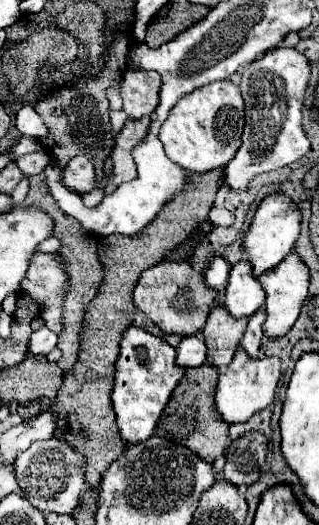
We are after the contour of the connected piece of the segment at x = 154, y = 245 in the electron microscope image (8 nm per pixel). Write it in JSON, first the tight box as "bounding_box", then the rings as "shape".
{"bounding_box":[54,167,224,491],"shape":[[[218,167],[216,171],[196,175],[188,181],[186,191],[174,195],[162,211],[152,219],[150,225],[146,225],[136,235],[108,235],[98,239],[98,259],[102,263],[102,283],[98,287],[98,293],[86,307],[86,315],[82,321],[82,345],[80,355],[74,367],[64,373],[64,383],[56,395],[54,401],[54,415],[56,415],[56,433],[54,437],[62,437],[60,419],[68,423],[64,427],[70,437],[64,439],[70,441],[70,445],[86,457],[86,485],[94,491],[100,485],[102,473],[114,459],[118,459],[126,451],[126,443],[120,437],[120,431],[116,427],[116,415],[112,411],[112,399],[110,391],[114,387],[114,363],[118,359],[118,347],[122,333],[132,325],[134,321],[134,303],[132,303],[132,291],[138,283],[138,277],[142,271],[150,269],[152,265],[160,263],[164,259],[164,253],[176,245],[180,245],[202,221],[206,221],[208,211],[212,207],[212,201],[216,197],[216,191],[224,183],[224,167]]]}

